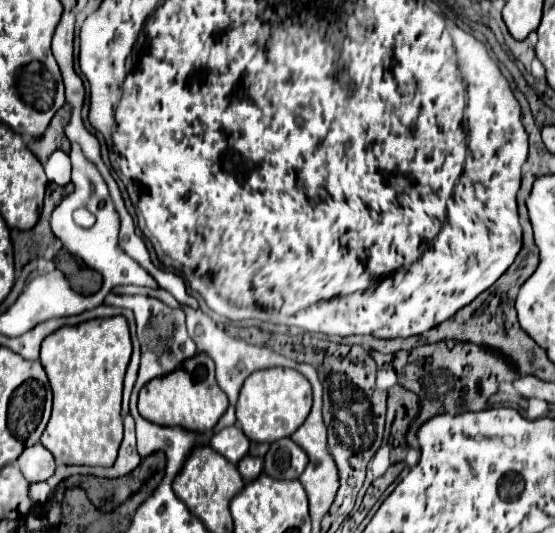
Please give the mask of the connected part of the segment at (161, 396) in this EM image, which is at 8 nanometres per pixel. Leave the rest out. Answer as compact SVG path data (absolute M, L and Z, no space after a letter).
M196 354L194 358L186 360L176 372L154 378L142 388L138 398L138 410L148 422L154 422L158 426L180 426L190 432L212 430L226 408L228 398L218 388L218 382L214 378L214 362L206 358L206 354Z

